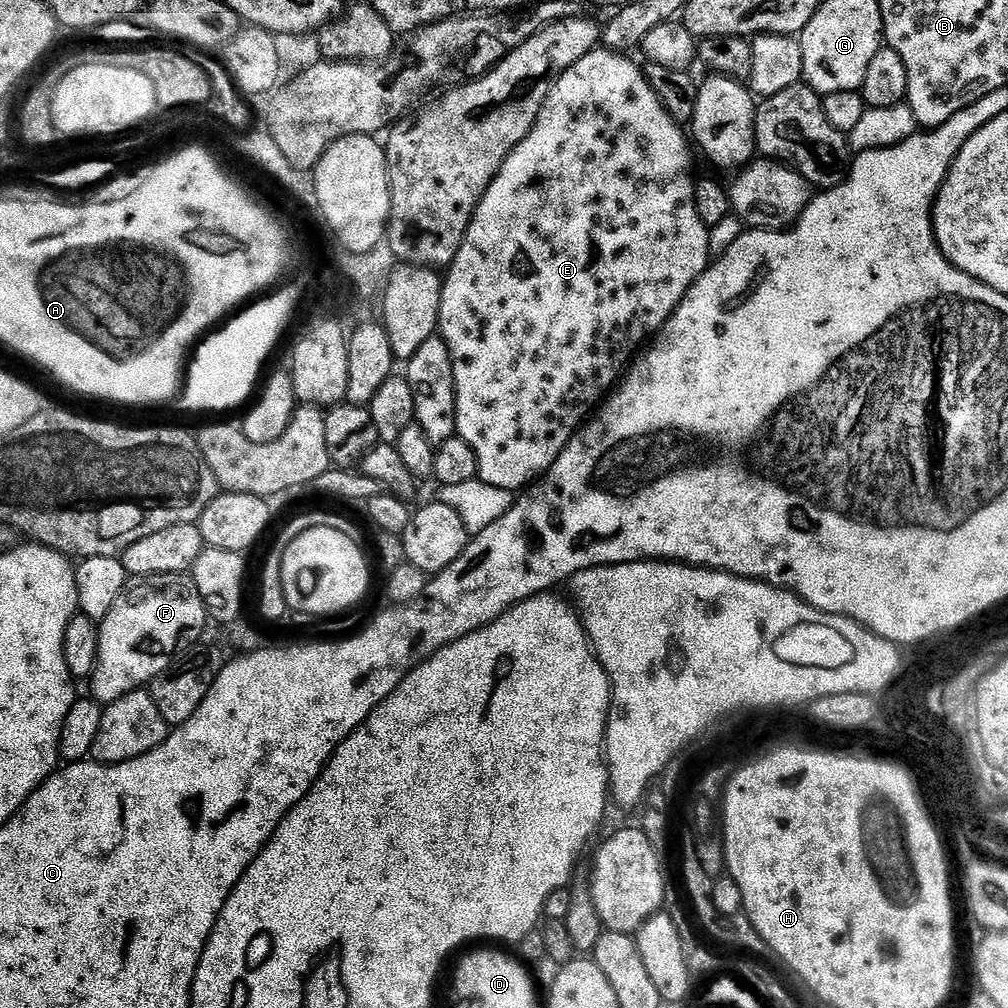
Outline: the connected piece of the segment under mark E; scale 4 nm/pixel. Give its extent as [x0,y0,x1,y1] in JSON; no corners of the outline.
[438,46,710,490]

